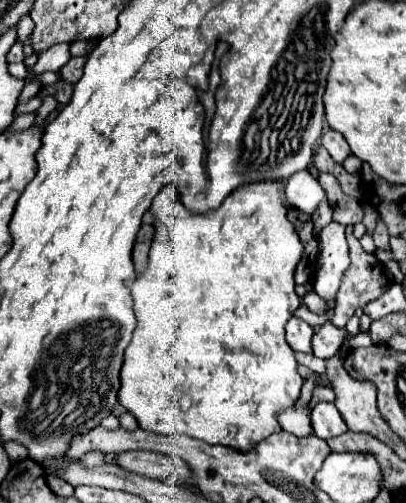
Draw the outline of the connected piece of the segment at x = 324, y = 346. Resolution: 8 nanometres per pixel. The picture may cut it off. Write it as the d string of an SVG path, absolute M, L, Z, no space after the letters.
M326 321L320 325L312 337L312 351L316 357L326 359L340 351L342 343L346 339L346 329L332 325L332 321Z

